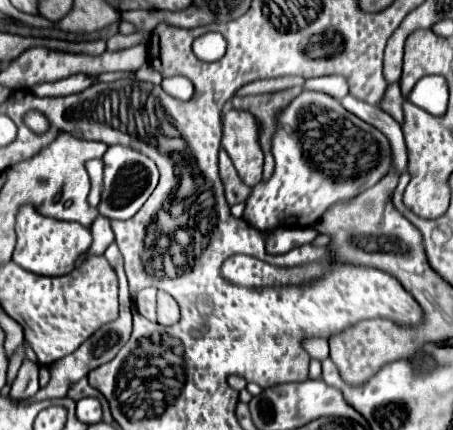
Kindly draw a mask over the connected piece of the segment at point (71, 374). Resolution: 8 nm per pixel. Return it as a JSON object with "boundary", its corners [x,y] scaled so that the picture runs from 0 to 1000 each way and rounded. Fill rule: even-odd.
{"boundary":[[[276,684],[276,693],[272,698],[263,698],[263,707],[267,707],[267,726],[263,726],[263,740],[254,744],[254,749],[245,749],[245,753],[232,753],[223,767],[214,767],[201,786],[192,786],[161,823],[152,823],[152,828],[143,828],[143,833],[135,833],[135,837],[126,837],[117,851],[121,851],[121,860],[117,860],[117,851],[113,851],[113,884],[108,884],[108,893],[99,898],[99,902],[91,902],[77,921],[68,921],[68,926],[60,926],[60,930],[51,930],[51,935],[73,935],[73,930],[104,930],[104,926],[139,926],[143,916],[148,916],[148,907],[152,907],[152,898],[161,893],[161,888],[170,888],[170,884],[179,884],[183,874],[192,874],[205,856],[214,856],[214,851],[223,851],[223,847],[232,847],[232,842],[241,842],[241,837],[249,837],[254,828],[258,828],[258,819],[280,800],[280,791],[285,791],[285,781],[289,781],[289,726],[285,726],[285,688]]]}

